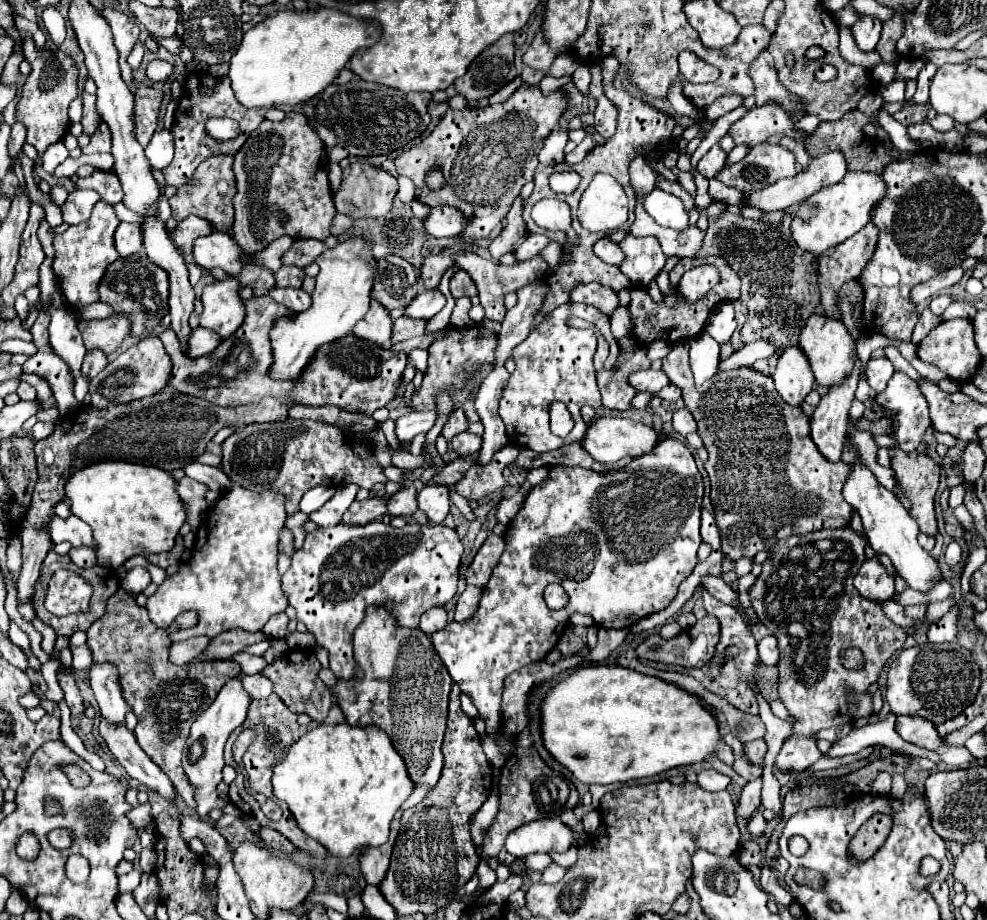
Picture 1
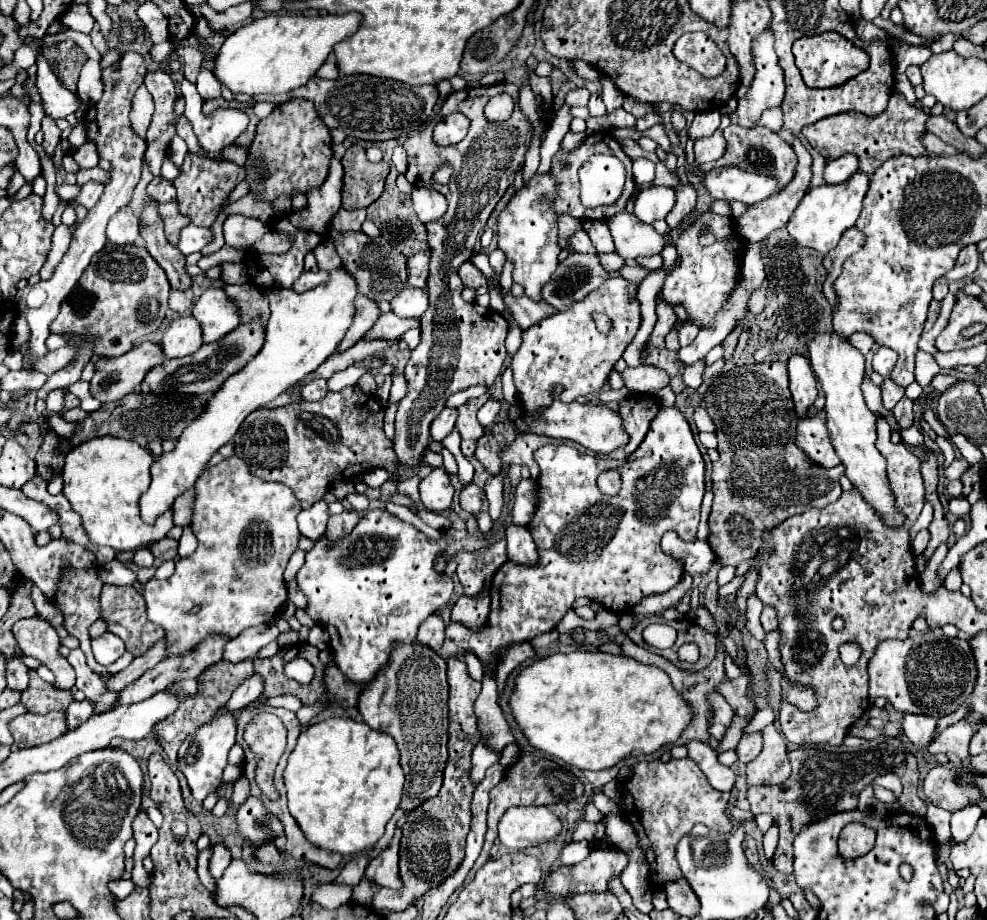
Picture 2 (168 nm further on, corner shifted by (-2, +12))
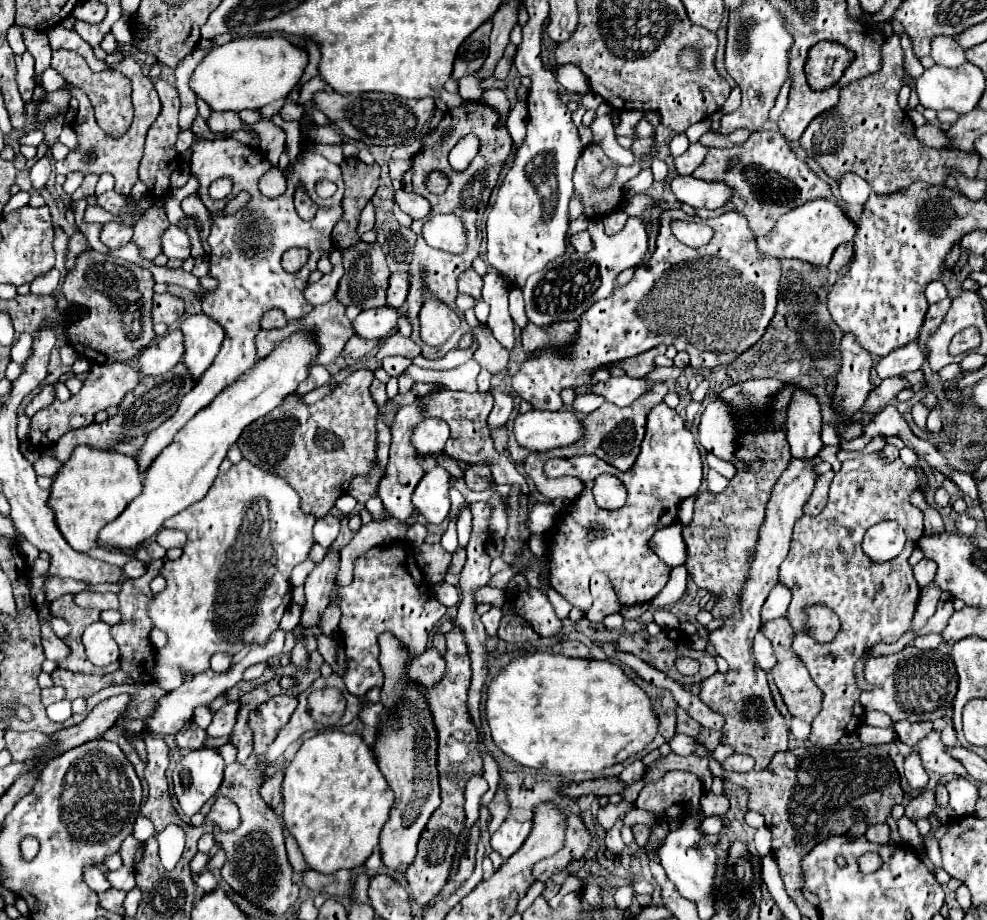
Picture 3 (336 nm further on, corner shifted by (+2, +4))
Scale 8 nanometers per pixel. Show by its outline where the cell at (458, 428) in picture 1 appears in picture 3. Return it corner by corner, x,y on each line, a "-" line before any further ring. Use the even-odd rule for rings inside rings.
424,419
412,431
412,447
418,453
440,453
448,439
448,425
440,419

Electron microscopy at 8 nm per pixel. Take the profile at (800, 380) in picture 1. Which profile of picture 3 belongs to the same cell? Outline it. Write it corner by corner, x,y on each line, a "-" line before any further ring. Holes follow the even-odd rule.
796,389
792,405
788,407
786,437
792,457
810,461
818,457
824,443
820,441
822,415
816,397
806,389

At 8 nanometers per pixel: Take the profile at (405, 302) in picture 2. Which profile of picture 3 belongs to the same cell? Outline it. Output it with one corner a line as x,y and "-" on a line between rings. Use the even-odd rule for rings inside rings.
376,307
362,311
354,321
352,329
356,337
364,339
384,339
396,329
398,317
404,315
404,309
392,309
392,307

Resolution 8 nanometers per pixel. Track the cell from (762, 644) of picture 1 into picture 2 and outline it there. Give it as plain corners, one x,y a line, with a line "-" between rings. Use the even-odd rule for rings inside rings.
764,607
764,611
762,611
762,627
764,627
764,631
766,633
770,633
772,629
776,629
778,627
778,621
776,621
776,611
772,609
772,607

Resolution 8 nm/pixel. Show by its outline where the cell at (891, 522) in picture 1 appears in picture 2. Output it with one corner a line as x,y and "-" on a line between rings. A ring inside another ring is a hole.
822,331
808,343
808,359
812,369
822,385
826,395
826,413
828,413
828,431
832,433
832,443
846,467
844,475
852,481
854,489
864,497
864,501
876,511
886,527
902,527
904,513
896,505
896,497
890,489
886,477
886,461
876,449
876,415
866,407
866,401
860,391
864,375
864,355
850,343
848,337
836,331

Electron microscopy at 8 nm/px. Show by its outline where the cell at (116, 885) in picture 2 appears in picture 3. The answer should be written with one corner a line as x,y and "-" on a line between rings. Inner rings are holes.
86,865
86,867
84,867
84,881
86,881
86,885
88,885
92,891
96,891
96,893
100,893
100,891
104,891
104,889
110,889
110,883
106,881
104,873
102,873
98,867
94,867
94,865

